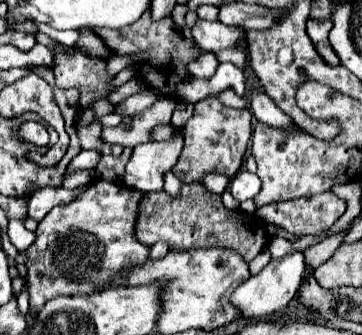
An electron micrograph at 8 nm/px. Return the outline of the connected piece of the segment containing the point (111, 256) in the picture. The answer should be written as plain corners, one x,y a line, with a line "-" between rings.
96,179
78,195
76,201
52,209
40,221
36,243
26,251
30,309
34,313
38,313
44,303
54,297
94,293
96,285
100,285
108,273
116,273
116,269
136,265
136,261
144,261
144,257
148,257
148,247
140,245
132,233
132,225
136,223
136,201
140,201
140,197
140,191

